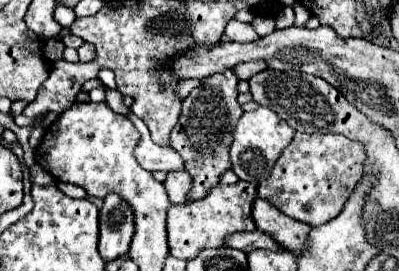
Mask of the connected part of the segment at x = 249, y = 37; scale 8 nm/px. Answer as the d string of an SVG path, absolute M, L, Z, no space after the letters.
M235 19L229 21L229 25L227 25L227 29L225 29L225 35L227 35L227 39L239 41L239 43L255 41L255 39L259 37L249 23L242 23L241 21L235 21Z

